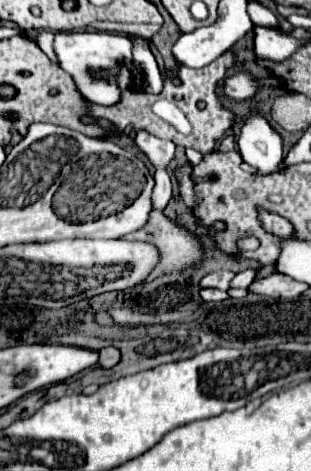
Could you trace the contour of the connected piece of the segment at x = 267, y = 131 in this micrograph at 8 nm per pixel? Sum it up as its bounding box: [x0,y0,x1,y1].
[237,110,283,176]

